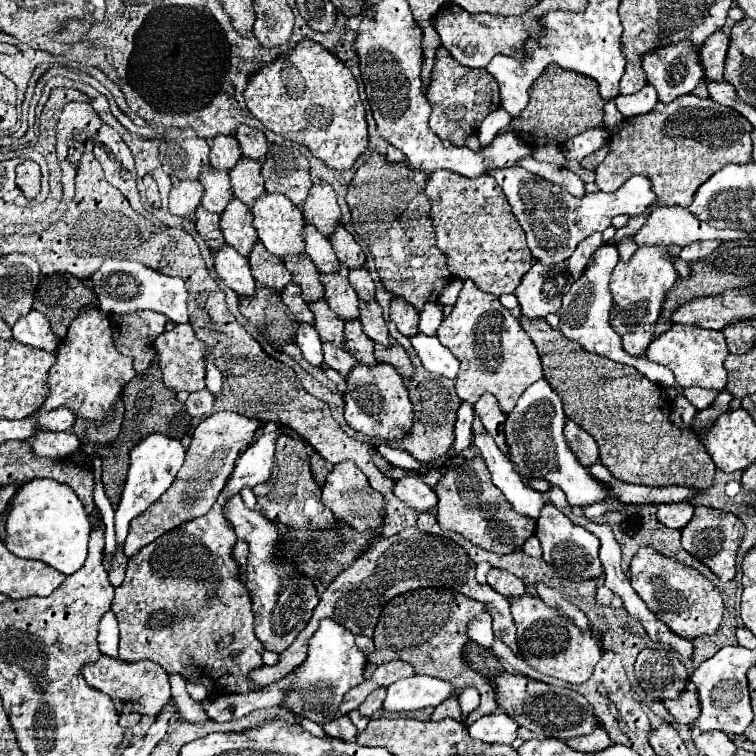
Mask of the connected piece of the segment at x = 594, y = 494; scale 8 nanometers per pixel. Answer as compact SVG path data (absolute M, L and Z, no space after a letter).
M546 379L536 381L530 385L518 399L516 407L508 413L504 423L504 435L508 445L508 459L518 471L522 479L544 479L556 487L560 487L570 505L594 505L606 501L606 491L602 483L598 483L594 477L590 477L588 469L574 459L572 451L566 447L564 439L564 409L560 397L552 391L552 387L546 383Z

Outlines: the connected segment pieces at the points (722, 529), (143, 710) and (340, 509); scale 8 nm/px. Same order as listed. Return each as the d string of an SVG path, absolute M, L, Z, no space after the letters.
M696 507L694 517L690 523L682 529L682 547L694 555L700 563L704 563L720 581L730 581L736 575L736 549L742 541L744 525L738 521L738 517L722 511L714 511L708 507Z
M102 655L98 663L86 665L82 675L90 687L106 693L112 699L120 715L140 713L140 715L156 716L171 698L171 687L166 671L158 663L148 659L130 663Z
M350 461L334 465L334 469L328 473L326 485L322 487L322 503L334 513L336 519L348 523L356 531L378 529L384 521L384 497L368 485L366 475Z

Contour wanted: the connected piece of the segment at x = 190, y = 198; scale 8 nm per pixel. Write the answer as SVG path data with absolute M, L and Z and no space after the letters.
M198 179L176 181L170 191L170 211L180 217L192 217L202 199L202 185Z

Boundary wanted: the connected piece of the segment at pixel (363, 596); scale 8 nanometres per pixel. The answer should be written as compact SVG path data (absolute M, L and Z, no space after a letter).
M408 527L392 537L382 537L378 543L374 543L374 547L366 555L362 555L362 559L358 559L358 563L354 563L354 567L346 569L342 575L338 575L334 583L328 585L328 589L322 593L320 603L312 613L312 619L298 633L298 639L286 651L280 653L278 663L272 667L262 665L248 673L254 691L262 691L270 687L272 683L288 675L294 667L298 667L296 663L302 663L306 655L306 639L310 639L310 635L316 631L318 619L330 617L336 623L342 623L354 635L374 637L374 627L378 623L384 605L406 591L414 591L422 587L456 589L474 601L482 601L494 619L494 633L514 651L514 655L520 655L516 645L516 627L510 615L510 601L504 595L496 593L490 585L480 585L474 577L474 571L476 571L476 563L468 557L468 553L460 545L456 545L454 541L442 535L430 535L420 531L418 527Z

